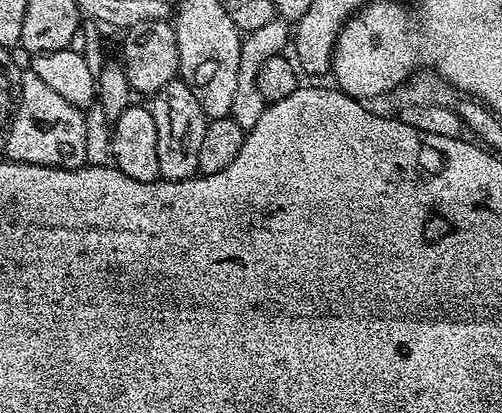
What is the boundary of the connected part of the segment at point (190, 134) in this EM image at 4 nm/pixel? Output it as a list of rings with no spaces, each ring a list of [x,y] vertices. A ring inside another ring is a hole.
[[[180,79],[169,81],[160,91],[153,94],[148,108],[156,123],[156,159],[160,159],[159,178],[163,181],[186,181],[198,173],[198,160],[200,159],[200,143],[204,140],[204,131],[208,120],[206,112],[196,103],[196,95]]]

